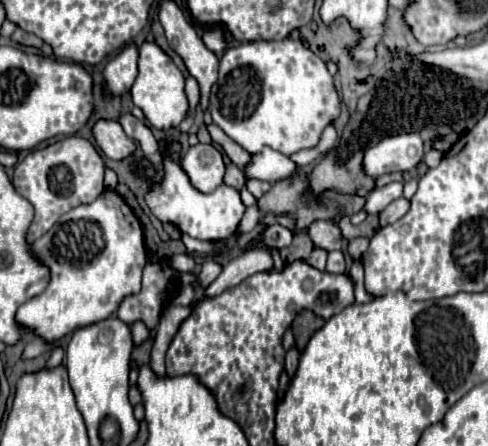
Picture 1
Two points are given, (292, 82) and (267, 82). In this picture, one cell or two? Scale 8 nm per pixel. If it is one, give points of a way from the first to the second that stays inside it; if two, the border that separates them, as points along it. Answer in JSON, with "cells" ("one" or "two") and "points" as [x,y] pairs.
{"cells":"one","points":[[280,78]]}

